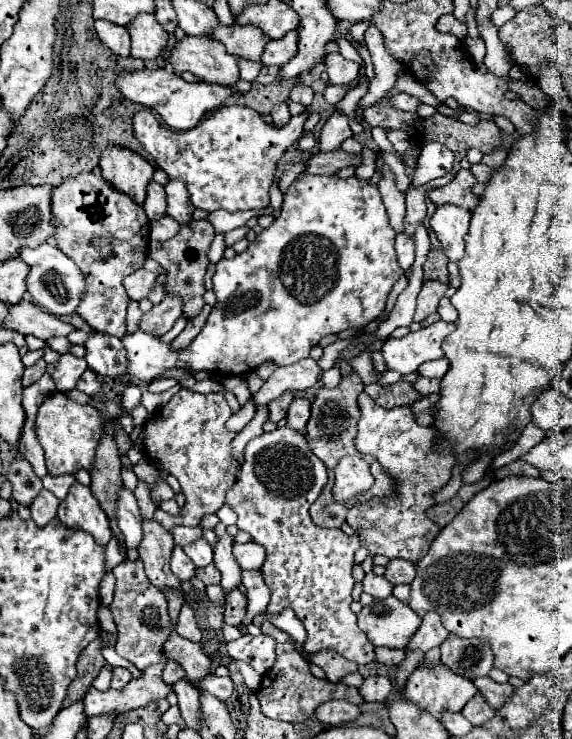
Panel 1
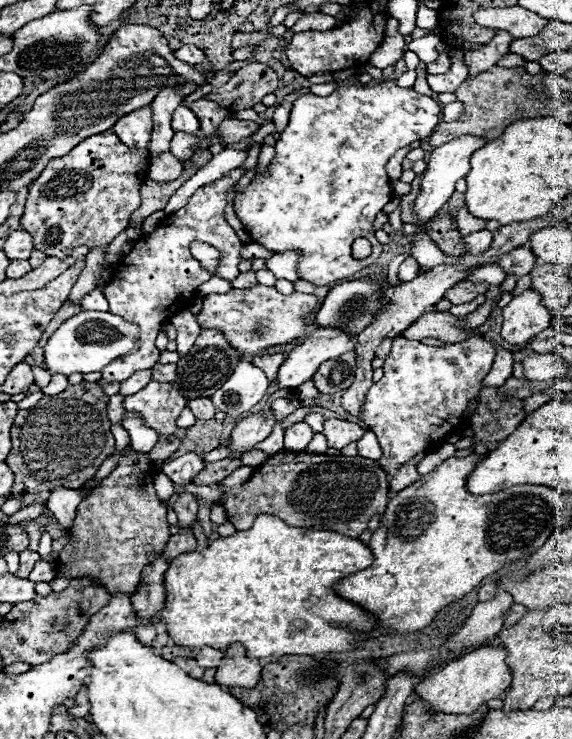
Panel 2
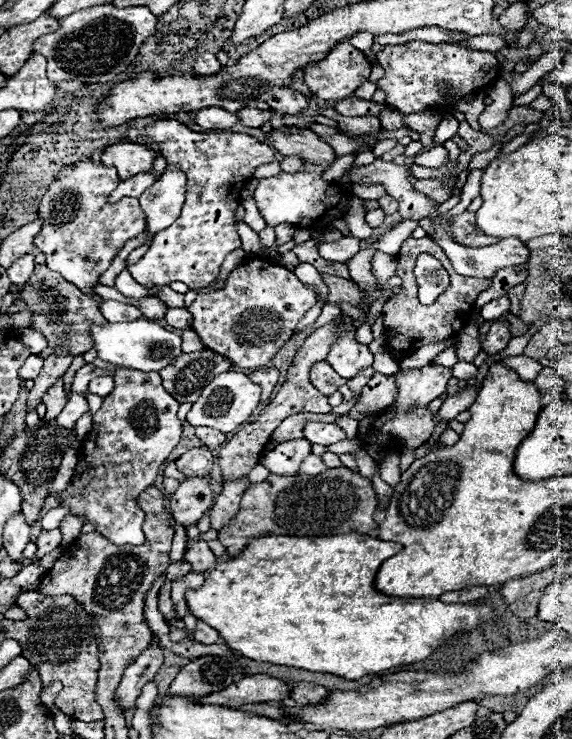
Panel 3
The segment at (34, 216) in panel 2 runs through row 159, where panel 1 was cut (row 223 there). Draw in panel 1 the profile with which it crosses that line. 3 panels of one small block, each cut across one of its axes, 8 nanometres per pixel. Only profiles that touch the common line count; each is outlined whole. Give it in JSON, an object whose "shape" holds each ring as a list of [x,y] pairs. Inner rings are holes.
{"shape":[[[92,172],[70,178],[54,188],[52,214],[56,222],[56,246],[68,254],[88,276],[88,290],[78,306],[78,314],[98,332],[122,338],[126,334],[126,306],[130,302],[122,280],[144,266],[148,256],[150,222],[142,208],[124,194],[116,194],[102,176]]]}

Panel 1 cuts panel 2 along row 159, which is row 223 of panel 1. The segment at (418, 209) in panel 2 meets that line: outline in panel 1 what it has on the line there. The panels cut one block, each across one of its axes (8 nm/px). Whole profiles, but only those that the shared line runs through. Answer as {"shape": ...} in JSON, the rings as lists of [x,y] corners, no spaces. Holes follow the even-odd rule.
{"shape":[[[438,206],[430,218],[430,228],[442,242],[444,254],[450,262],[460,262],[464,258],[464,236],[470,228],[472,212],[458,206]]]}

